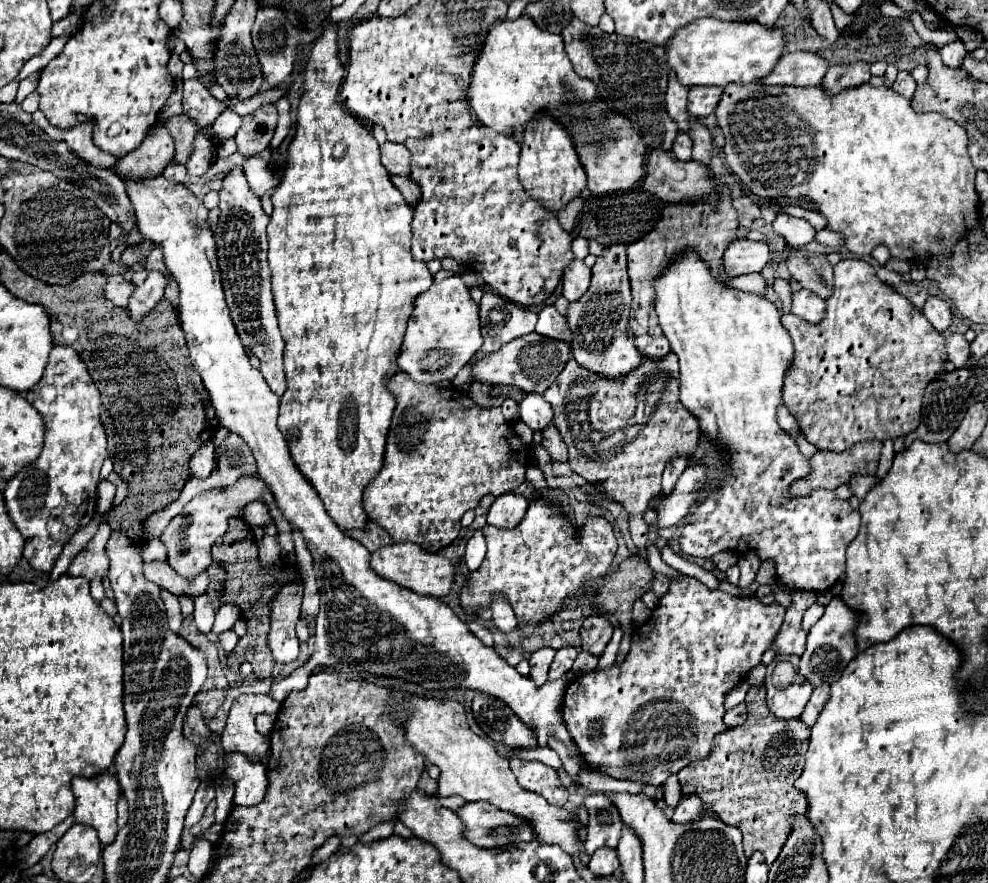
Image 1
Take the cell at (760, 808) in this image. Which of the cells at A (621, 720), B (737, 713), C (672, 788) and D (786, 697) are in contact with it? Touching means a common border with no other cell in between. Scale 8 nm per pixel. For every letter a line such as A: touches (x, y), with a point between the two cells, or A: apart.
A: touches (709, 754)
B: touches (745, 720)
C: touches (679, 785)
D: touches (771, 712)

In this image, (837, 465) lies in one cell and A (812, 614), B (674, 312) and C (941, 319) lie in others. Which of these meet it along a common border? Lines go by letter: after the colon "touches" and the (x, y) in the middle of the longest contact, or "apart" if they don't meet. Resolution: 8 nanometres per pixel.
A: apart
B: touches (806, 477)
C: apart

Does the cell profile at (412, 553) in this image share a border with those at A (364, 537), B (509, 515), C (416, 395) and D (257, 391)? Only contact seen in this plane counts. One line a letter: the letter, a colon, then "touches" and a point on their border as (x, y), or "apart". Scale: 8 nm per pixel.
A: touches (382, 546)
B: apart
C: touches (416, 544)
D: touches (398, 583)

